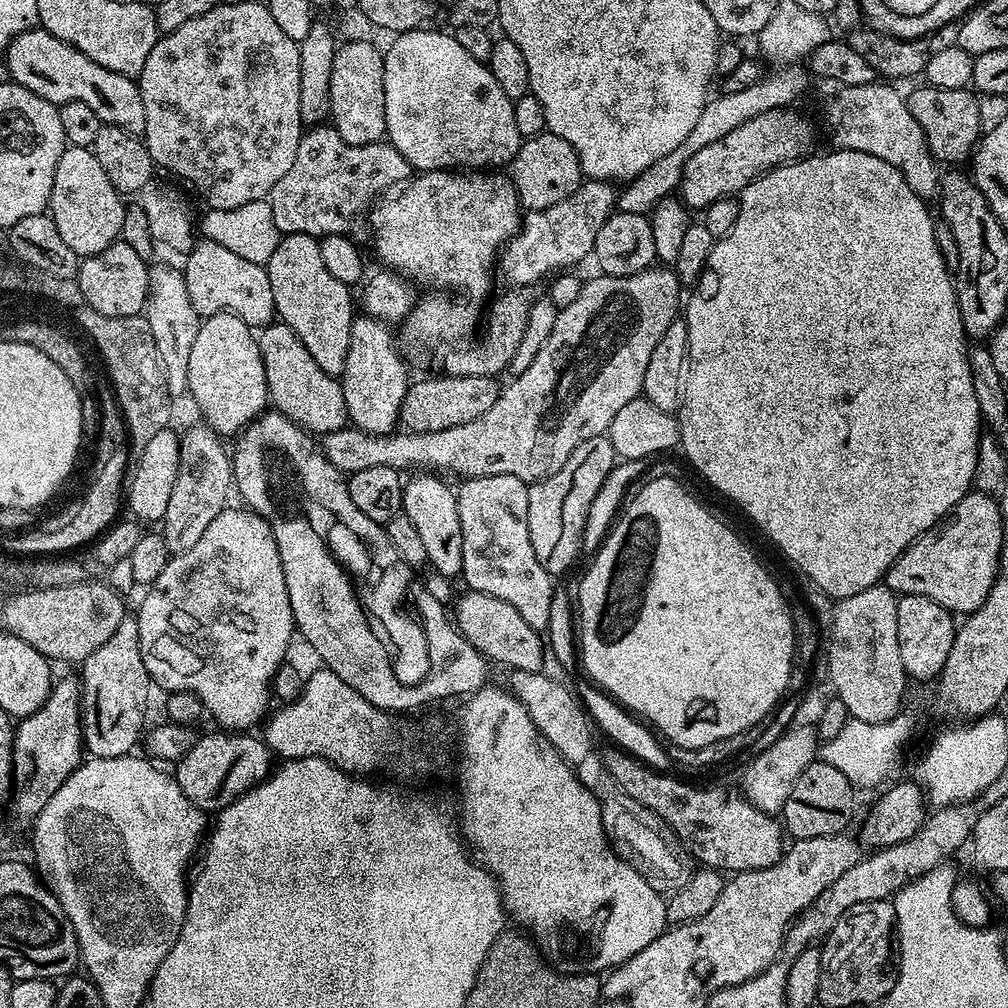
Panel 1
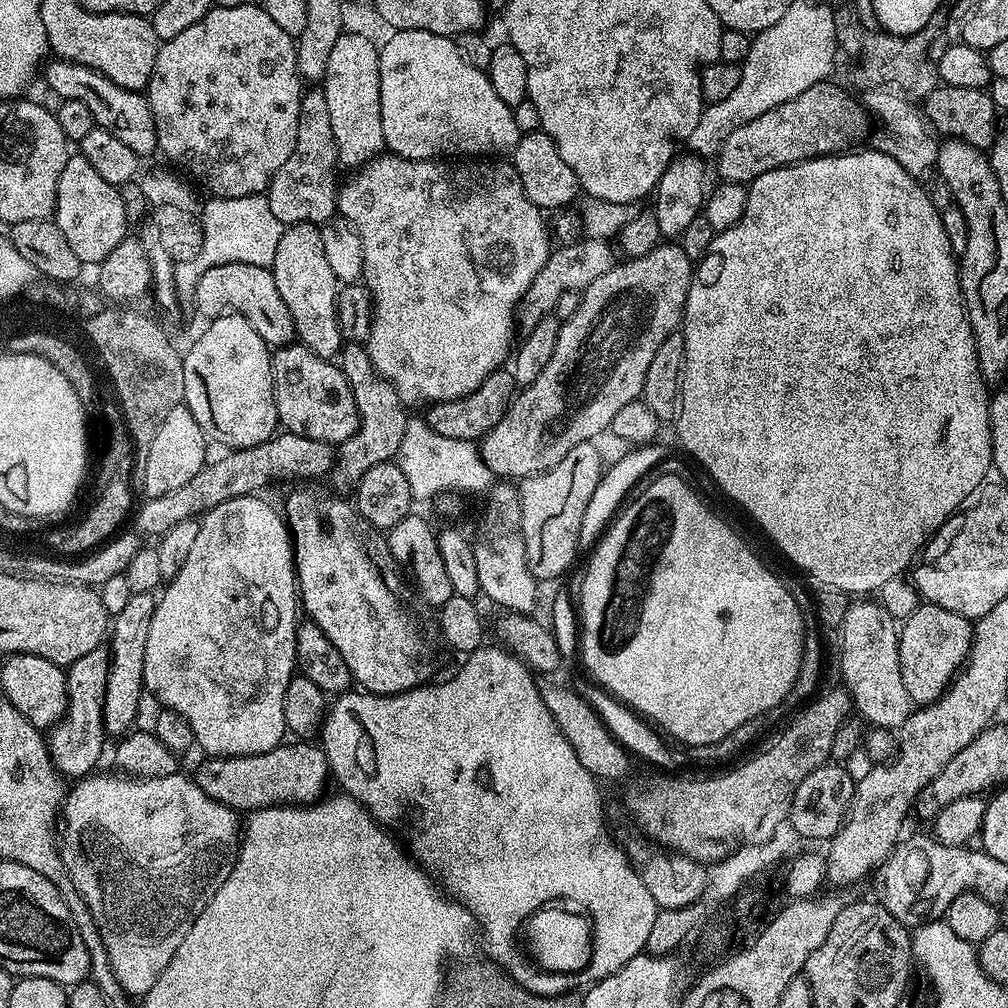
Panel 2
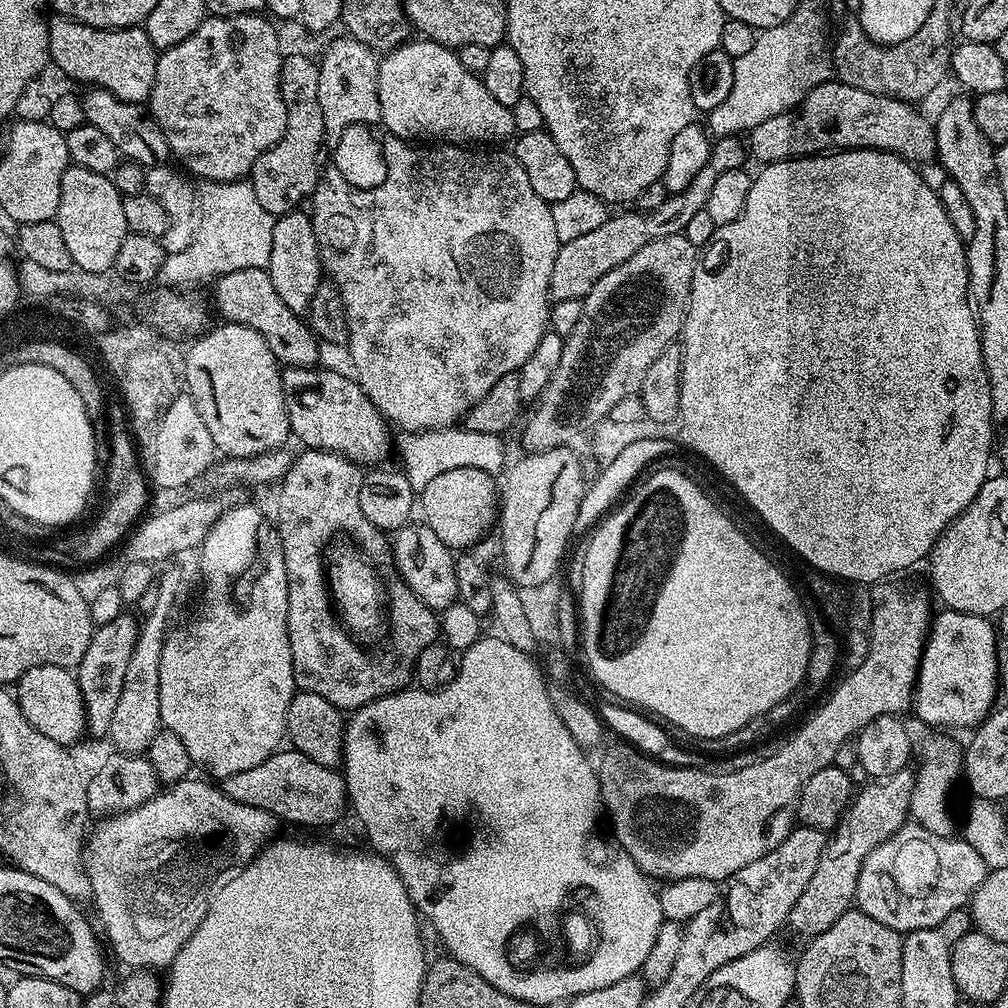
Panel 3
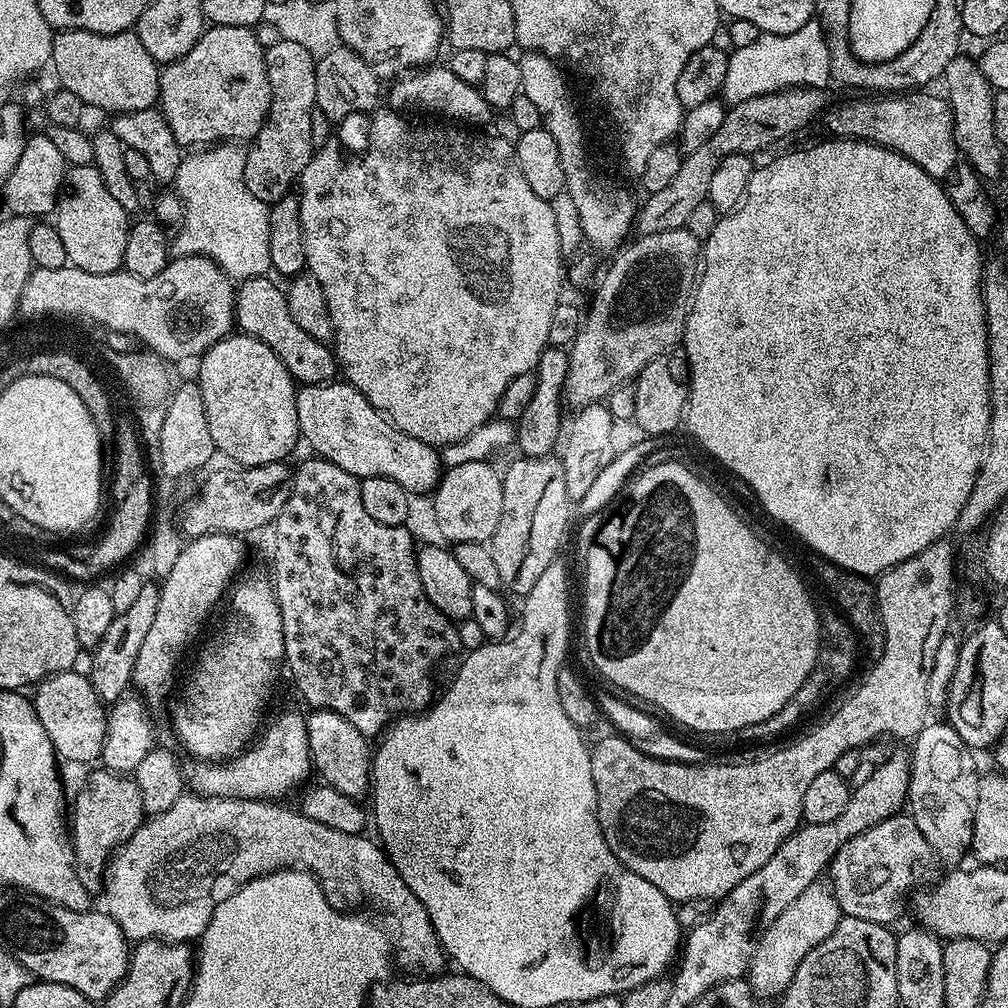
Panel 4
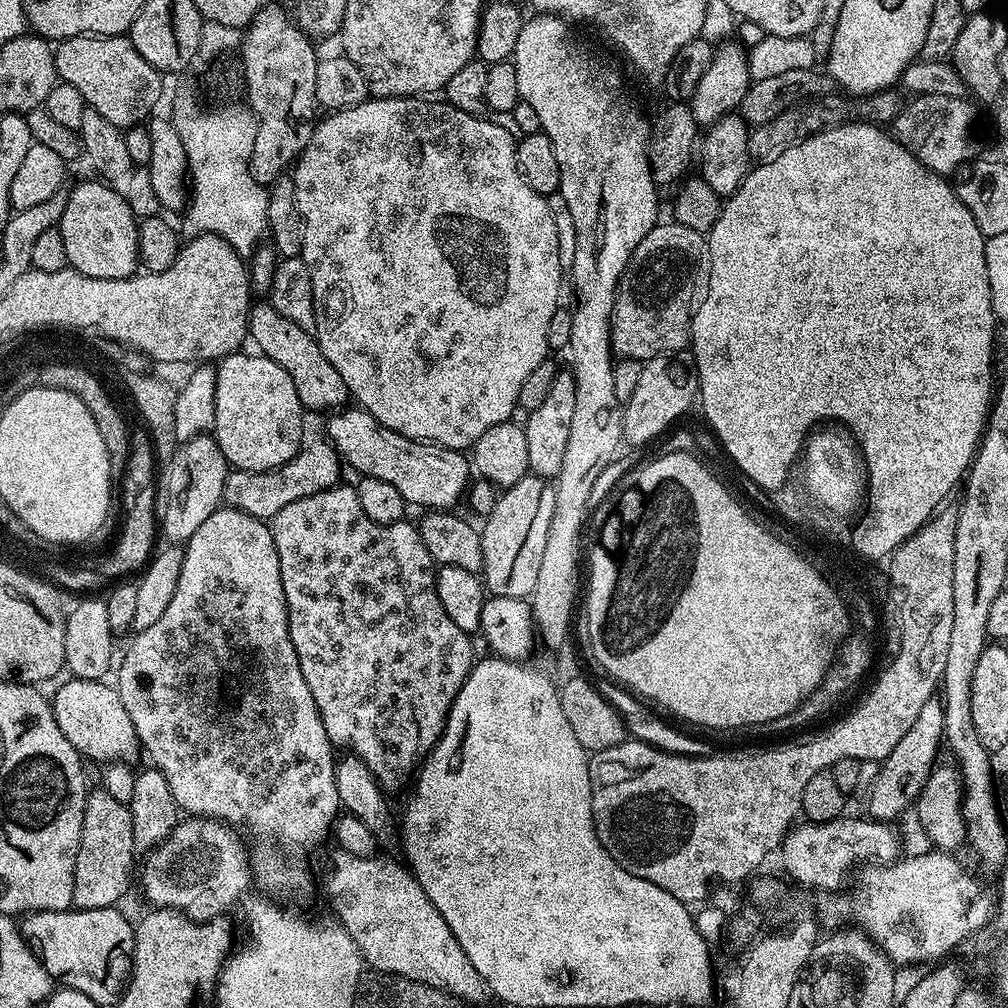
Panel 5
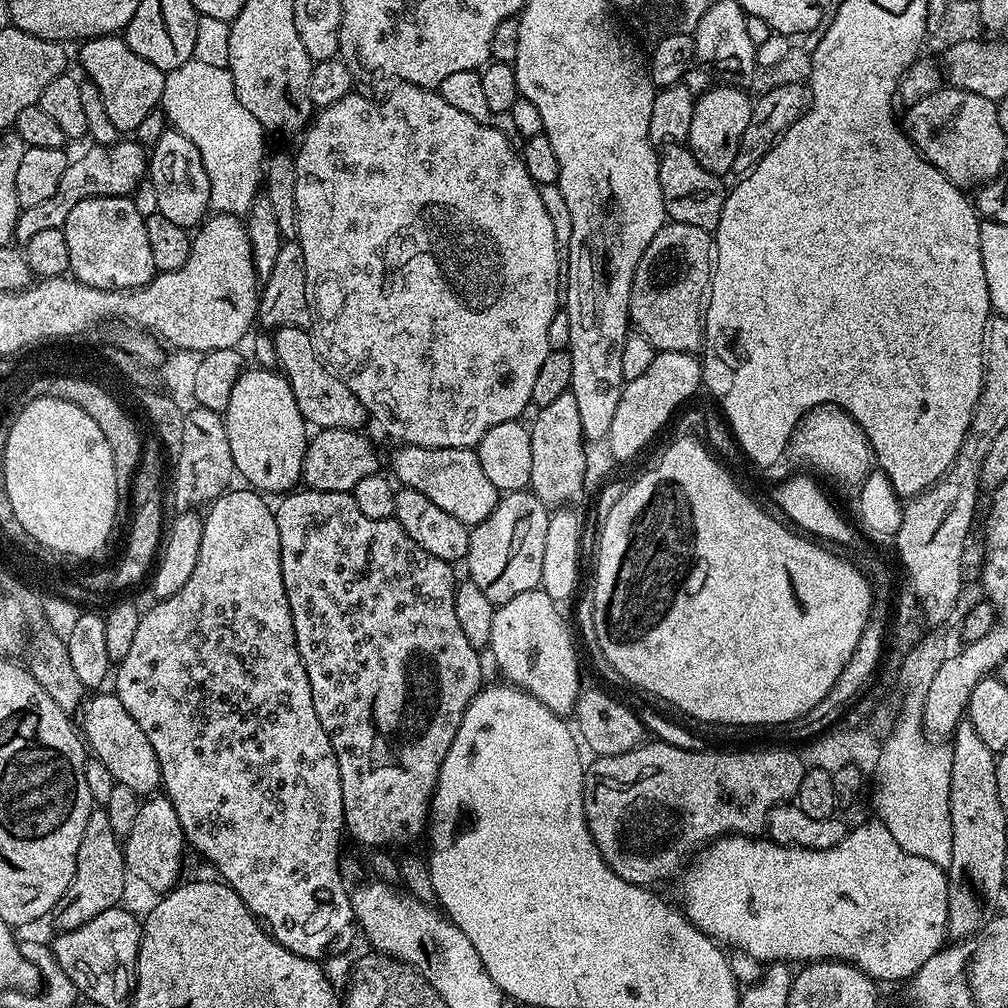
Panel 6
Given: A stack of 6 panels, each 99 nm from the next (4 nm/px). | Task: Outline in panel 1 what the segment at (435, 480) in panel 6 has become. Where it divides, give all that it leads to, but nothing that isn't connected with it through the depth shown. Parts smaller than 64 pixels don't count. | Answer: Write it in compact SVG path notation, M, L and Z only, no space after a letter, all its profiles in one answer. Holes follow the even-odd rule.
M283 322L265 324L259 329L260 353L266 370L266 386L271 407L282 413L290 422L309 434L323 434L345 427L349 423L346 398L342 398L342 386L337 377L326 374L318 362L314 362L310 350Z

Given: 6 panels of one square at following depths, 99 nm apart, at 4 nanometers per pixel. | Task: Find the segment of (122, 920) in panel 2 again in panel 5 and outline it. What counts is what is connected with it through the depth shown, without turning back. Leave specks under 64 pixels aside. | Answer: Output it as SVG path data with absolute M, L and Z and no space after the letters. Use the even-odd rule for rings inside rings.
M202 816L181 819L174 830L158 847L143 857L144 869L139 869L138 884L144 887L144 896L151 907L173 908L191 920L212 920L227 913L228 907L253 883L250 867L250 852L240 841L235 827L222 820L206 820ZM341 850L334 852L332 865L324 876L324 892L336 911L335 919L339 927L348 932L350 938L354 938L369 969L376 968L372 970L380 974L404 976L408 980L417 980L420 984L429 984L432 988L440 988L465 1002L486 996L483 978L478 970L474 970L474 966L470 966L470 958L466 958L462 946L458 946L458 938L454 938L450 926L446 926L446 918L438 914L438 906L430 902L426 890L422 890L420 883L399 859L385 854L355 856Z

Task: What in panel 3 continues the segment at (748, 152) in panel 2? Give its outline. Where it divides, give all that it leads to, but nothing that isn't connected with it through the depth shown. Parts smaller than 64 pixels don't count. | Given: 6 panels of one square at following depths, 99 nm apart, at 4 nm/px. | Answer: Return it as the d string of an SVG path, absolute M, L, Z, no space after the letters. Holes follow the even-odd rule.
M833 78L819 84L804 95L789 112L766 118L746 136L750 156L761 165L773 160L791 160L801 156L818 156L849 148L874 148L878 152L892 152L917 165L936 160L936 130L931 119L927 120L904 98L885 96L883 92L858 90Z

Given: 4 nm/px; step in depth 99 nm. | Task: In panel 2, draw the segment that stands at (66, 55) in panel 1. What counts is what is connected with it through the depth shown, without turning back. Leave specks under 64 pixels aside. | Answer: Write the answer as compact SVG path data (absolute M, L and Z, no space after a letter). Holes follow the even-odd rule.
M59 58L49 59L43 65L42 80L43 76L56 98L84 103L90 109L90 114L94 114L96 127L110 130L110 134L114 134L114 138L118 138L124 145L130 146L130 150L134 150L136 156L147 158L151 152L157 151L154 114L144 92L131 92L110 82L110 78L106 78L100 72Z

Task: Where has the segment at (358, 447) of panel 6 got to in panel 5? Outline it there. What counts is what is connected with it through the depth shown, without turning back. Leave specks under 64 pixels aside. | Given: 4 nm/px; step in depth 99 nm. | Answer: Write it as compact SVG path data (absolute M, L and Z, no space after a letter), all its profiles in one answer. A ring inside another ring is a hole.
M320 438L313 444L305 443L300 453L290 458L290 462L274 470L265 472L229 471L225 478L223 503L229 508L237 508L254 518L268 522L278 514L278 510L290 506L290 502L298 502L298 498L318 494L327 488L335 488L342 480L340 468L342 469L340 455L327 439Z

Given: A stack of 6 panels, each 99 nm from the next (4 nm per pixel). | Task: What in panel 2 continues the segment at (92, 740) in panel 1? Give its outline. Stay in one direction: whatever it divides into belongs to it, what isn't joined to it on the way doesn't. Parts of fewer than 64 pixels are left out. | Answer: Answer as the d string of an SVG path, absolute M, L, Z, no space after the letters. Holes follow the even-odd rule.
M133 592L130 602L126 602L126 610L118 614L111 621L110 635L108 638L109 664L107 674L107 688L103 704L104 731L109 736L125 735L133 724L140 706L140 700L144 697L144 656L146 654L146 640L150 629L151 616L154 614L157 597L150 592Z

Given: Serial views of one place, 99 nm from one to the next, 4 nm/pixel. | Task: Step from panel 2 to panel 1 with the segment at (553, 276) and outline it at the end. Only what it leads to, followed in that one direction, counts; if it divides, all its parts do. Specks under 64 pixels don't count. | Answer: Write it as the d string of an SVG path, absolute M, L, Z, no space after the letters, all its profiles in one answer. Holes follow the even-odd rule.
M512 286L507 290L509 292L502 293L496 301L493 299L487 305L486 315L482 320L482 331L479 333L479 336L481 335L480 345L464 342L459 346L449 347L445 351L448 353L444 356L443 371L447 375L499 377L500 372L507 373L509 371L514 353L517 352L518 345L522 342L522 334L526 334L526 318L530 314L530 306L538 298L538 292L532 286Z

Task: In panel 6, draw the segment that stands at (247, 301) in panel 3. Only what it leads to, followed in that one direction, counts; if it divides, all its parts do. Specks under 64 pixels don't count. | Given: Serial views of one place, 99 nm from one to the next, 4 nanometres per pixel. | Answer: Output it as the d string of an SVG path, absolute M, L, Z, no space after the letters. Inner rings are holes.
M278 328L272 336L274 350L277 351L277 360L282 375L288 380L290 390L294 390L294 402L298 402L298 410L302 414L305 424L313 429L321 428L355 428L363 429L364 423L369 423L370 417L362 402L342 382L340 377L320 359L316 353L316 341L313 340L311 331L303 328Z

